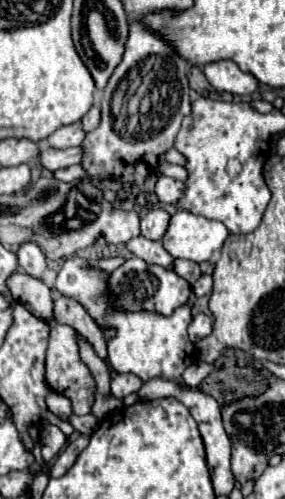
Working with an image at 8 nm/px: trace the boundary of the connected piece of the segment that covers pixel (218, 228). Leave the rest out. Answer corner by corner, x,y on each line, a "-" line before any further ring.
178,211
172,215
162,243
172,257
202,263
208,261
214,251
222,249
226,237
228,229
224,223
192,215
190,211

